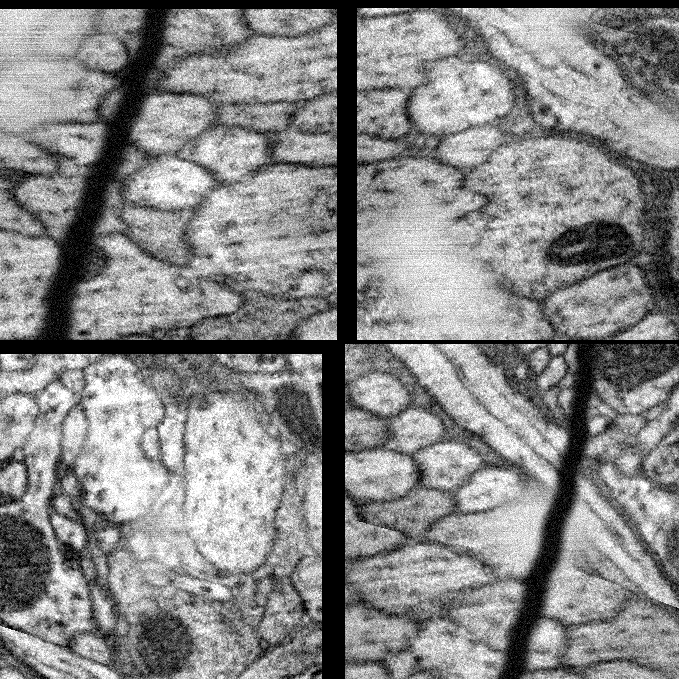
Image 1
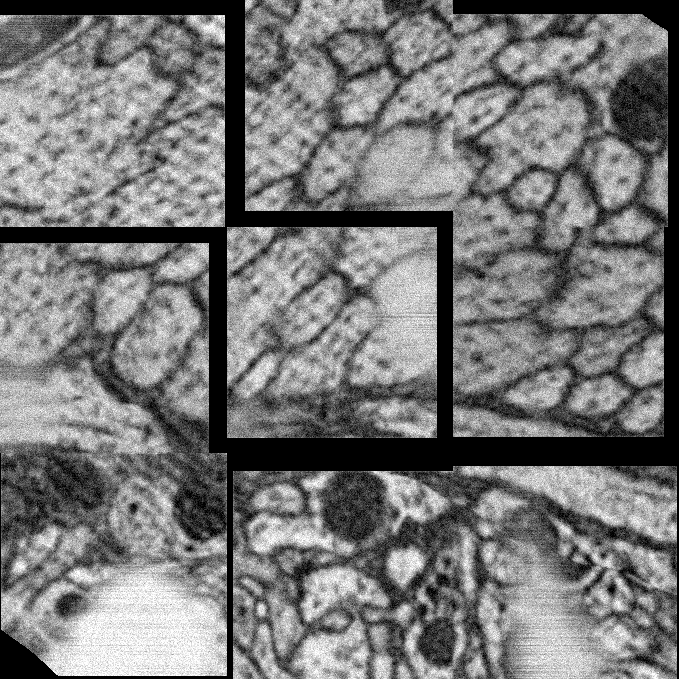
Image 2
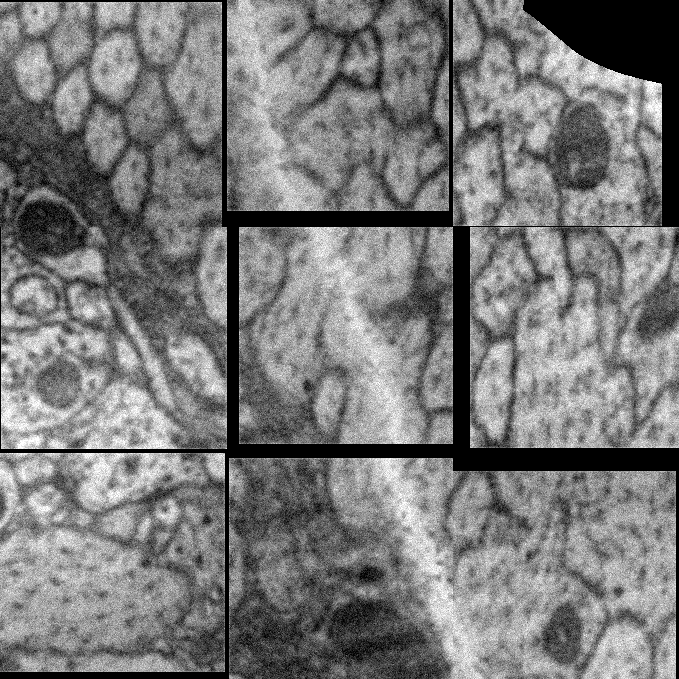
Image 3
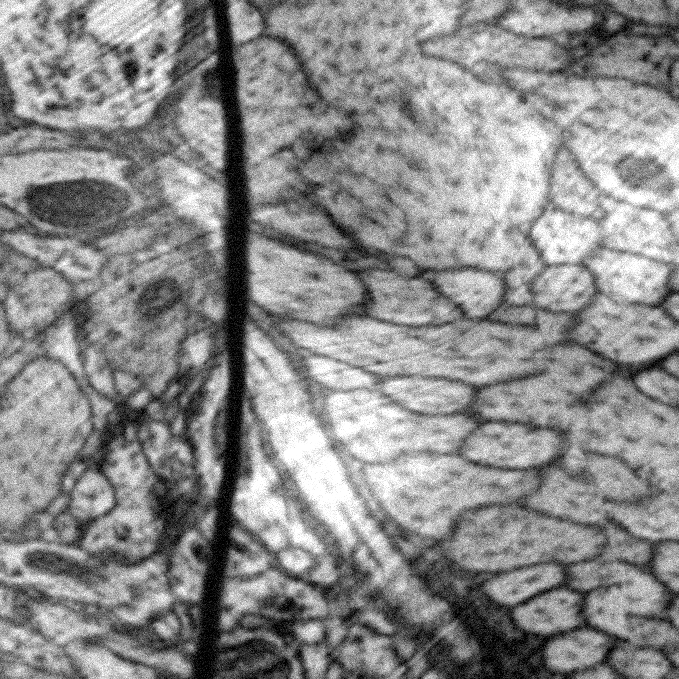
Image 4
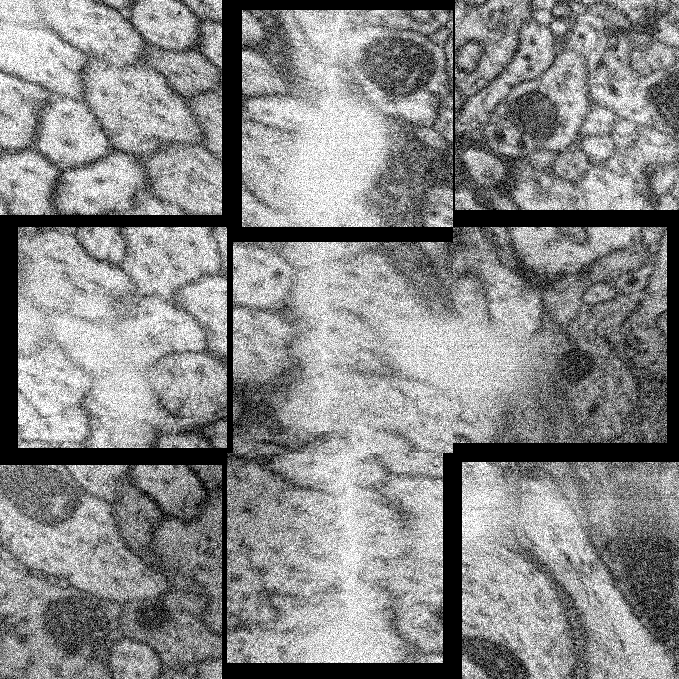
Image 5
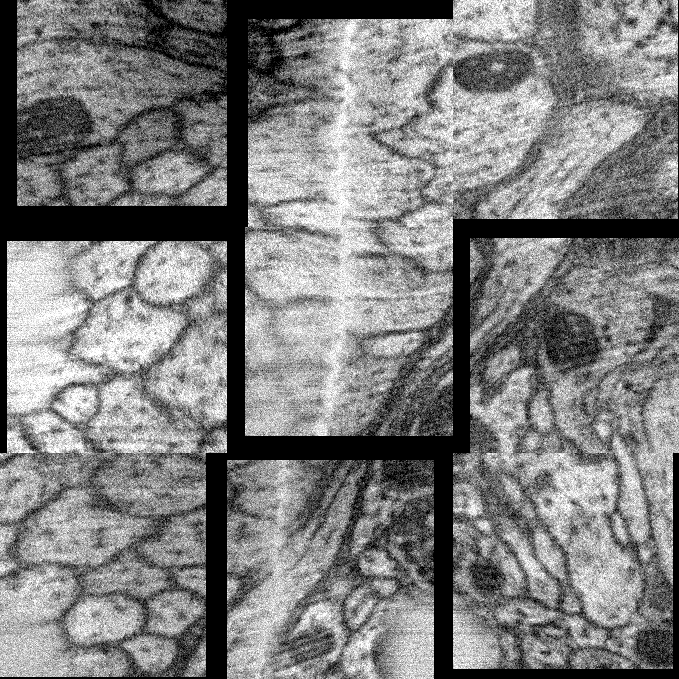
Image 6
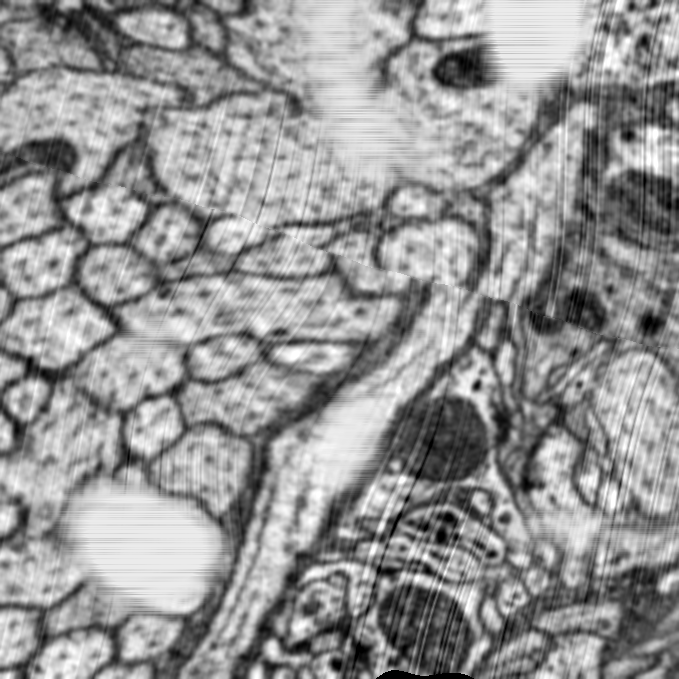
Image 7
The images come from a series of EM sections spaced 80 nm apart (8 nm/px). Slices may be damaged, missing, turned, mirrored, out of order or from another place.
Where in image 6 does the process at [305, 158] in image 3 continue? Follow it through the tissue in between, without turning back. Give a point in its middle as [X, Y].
[134, 435]

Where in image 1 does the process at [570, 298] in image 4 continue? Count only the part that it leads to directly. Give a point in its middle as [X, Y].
[159, 121]

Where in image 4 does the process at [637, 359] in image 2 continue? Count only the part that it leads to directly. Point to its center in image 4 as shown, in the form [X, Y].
[628, 589]

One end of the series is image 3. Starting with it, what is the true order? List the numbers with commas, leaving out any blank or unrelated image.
3, 5, 2, 6, 1, 7, 4

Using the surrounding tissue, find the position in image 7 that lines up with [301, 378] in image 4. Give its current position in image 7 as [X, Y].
[326, 374]

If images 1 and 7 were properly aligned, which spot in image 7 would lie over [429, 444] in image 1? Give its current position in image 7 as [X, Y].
[148, 658]

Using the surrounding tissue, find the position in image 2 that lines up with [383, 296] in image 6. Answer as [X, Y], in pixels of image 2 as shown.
[252, 312]

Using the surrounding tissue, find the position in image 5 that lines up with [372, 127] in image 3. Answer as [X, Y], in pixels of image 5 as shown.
[164, 285]

